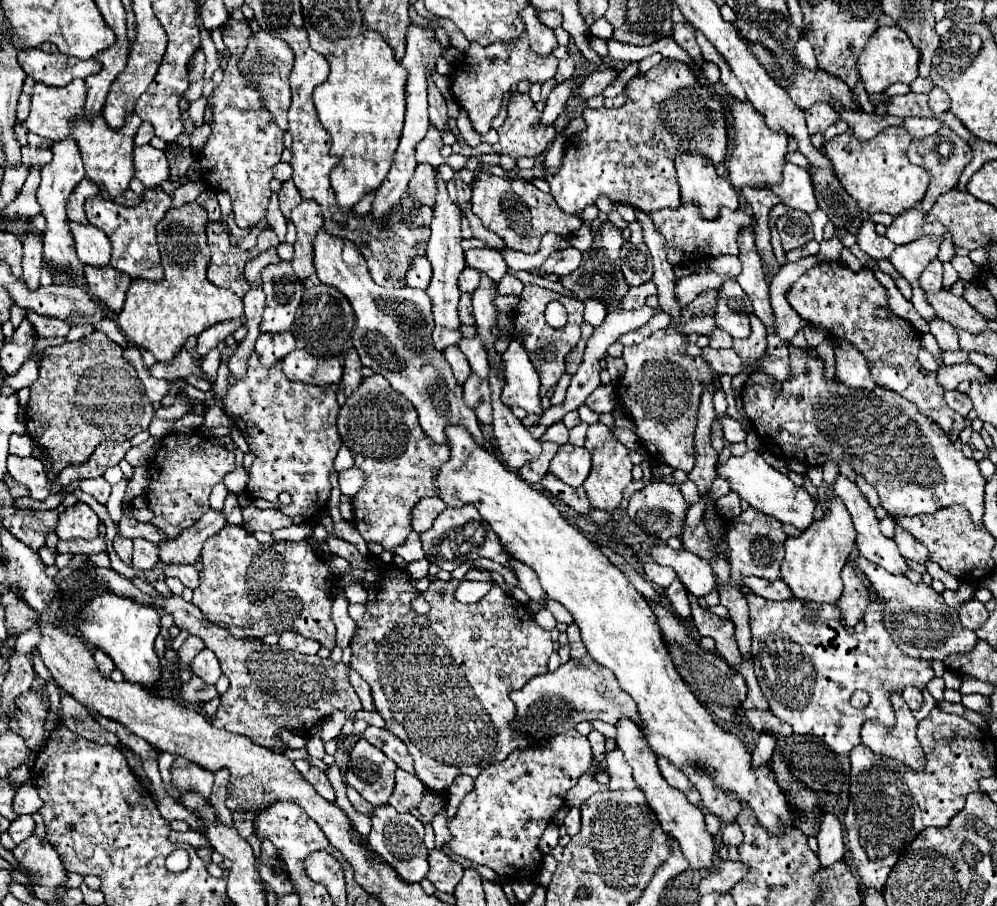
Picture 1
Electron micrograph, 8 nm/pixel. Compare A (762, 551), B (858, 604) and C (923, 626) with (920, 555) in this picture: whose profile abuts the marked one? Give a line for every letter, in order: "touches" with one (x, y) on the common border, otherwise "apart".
A: apart
B: apart
C: apart

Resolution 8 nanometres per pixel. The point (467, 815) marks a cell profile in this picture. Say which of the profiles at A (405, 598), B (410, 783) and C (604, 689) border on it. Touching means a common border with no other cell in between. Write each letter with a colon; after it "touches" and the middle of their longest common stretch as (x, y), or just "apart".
A: touches (504, 758)
B: apart
C: touches (555, 735)

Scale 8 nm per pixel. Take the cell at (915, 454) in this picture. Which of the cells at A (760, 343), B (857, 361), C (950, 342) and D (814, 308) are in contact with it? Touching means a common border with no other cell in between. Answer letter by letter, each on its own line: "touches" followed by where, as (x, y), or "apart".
A: touches (748, 377)
B: touches (854, 388)
C: apart
D: touches (919, 411)

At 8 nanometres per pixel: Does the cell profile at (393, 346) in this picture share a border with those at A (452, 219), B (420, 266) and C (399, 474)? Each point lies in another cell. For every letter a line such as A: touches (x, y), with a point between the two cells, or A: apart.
A: touches (433, 322)
B: touches (415, 287)
C: touches (412, 406)

